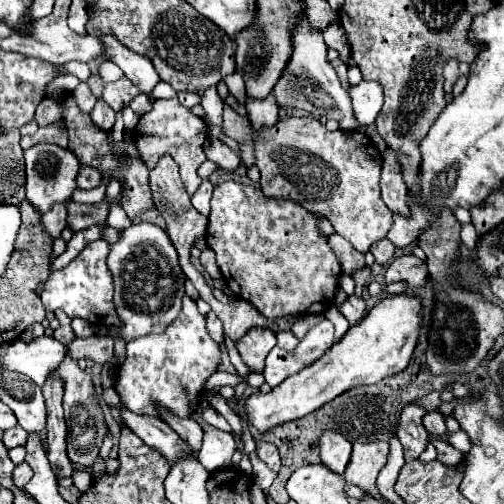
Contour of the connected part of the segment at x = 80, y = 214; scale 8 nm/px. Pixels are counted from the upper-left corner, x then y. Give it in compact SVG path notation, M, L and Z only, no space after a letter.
M103 199L97 205L83 205L83 203L71 201L67 225L71 225L73 231L81 231L81 229L89 229L93 225L105 225L107 215L109 215L107 199Z

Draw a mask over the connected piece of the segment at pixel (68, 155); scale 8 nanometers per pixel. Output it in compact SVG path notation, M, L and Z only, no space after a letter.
M33 145L25 151L25 163L27 163L27 201L31 201L41 213L47 213L53 203L67 201L71 193L75 191L75 177L81 167L75 153L69 149L63 149L59 145Z

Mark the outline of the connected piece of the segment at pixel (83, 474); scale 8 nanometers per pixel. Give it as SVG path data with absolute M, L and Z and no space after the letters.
M75 471L72 480L74 485L82 493L85 493L91 488L92 476L87 471Z

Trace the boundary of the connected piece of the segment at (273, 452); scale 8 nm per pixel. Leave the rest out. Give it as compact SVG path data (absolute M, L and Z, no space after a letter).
M257 441L257 453L259 457L273 469L277 471L281 467L281 459L279 459L279 451L275 449L275 445L271 443L263 443L263 441Z

